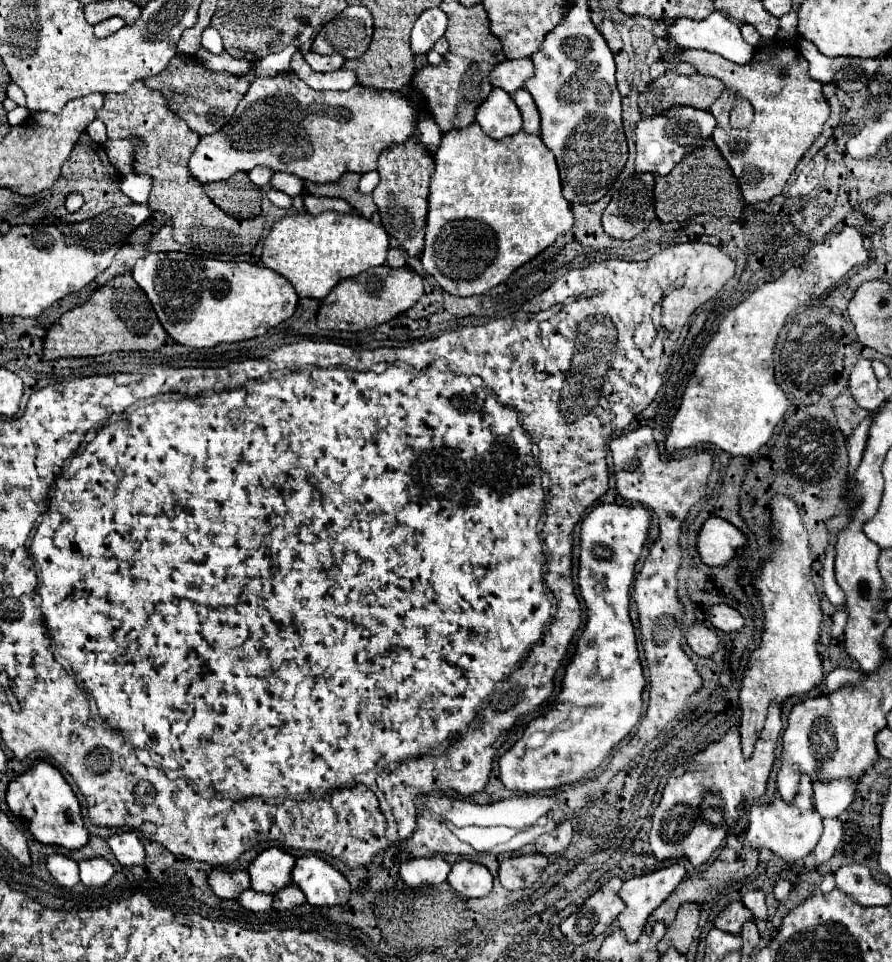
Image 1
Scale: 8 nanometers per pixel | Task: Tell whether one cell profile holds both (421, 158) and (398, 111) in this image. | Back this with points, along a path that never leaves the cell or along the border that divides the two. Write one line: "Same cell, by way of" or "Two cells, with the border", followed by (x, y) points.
Two cells, with the border (386, 149), (393, 144), (406, 142), (409, 136), (417, 134), (418, 139), (424, 145), (427, 145), (433, 154)

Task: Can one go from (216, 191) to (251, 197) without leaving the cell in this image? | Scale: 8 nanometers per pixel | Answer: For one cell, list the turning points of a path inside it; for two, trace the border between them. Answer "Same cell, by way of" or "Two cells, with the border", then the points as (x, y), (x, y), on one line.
Same cell, by way of (219, 191)

